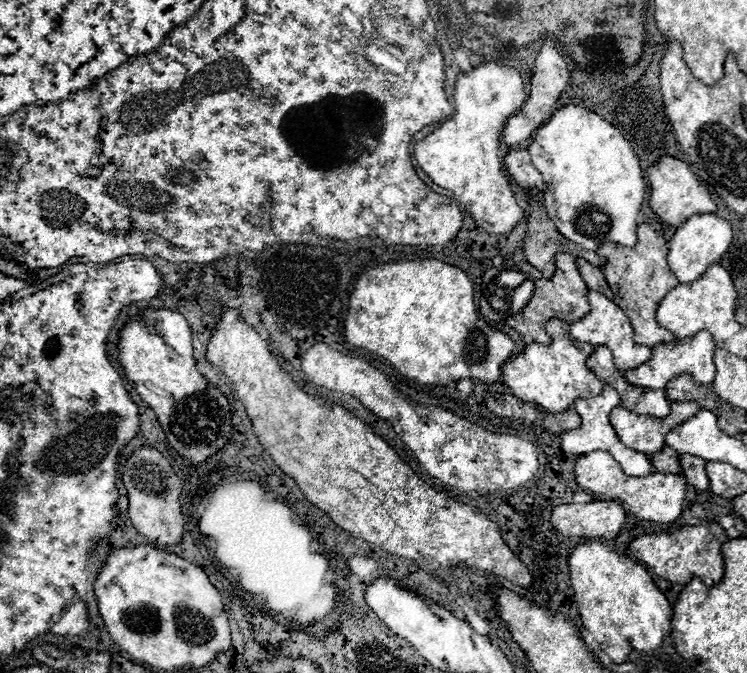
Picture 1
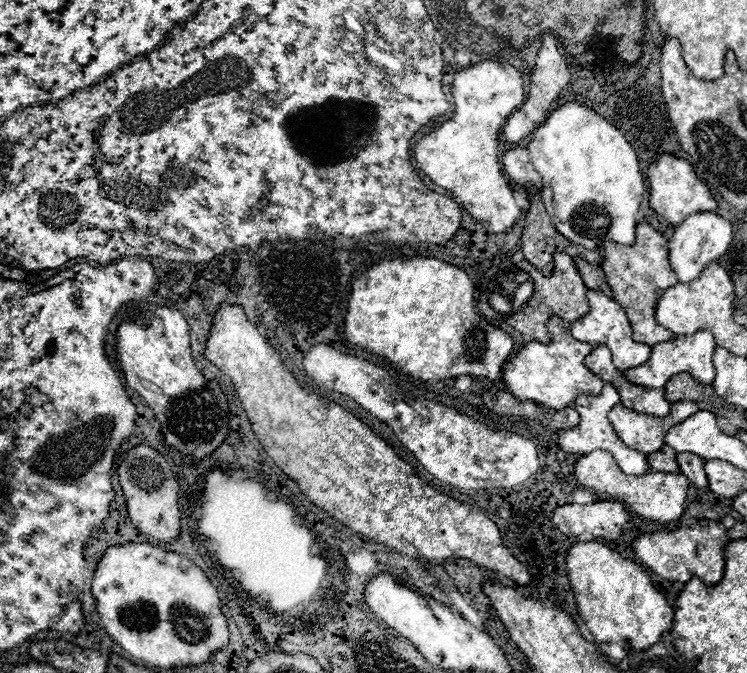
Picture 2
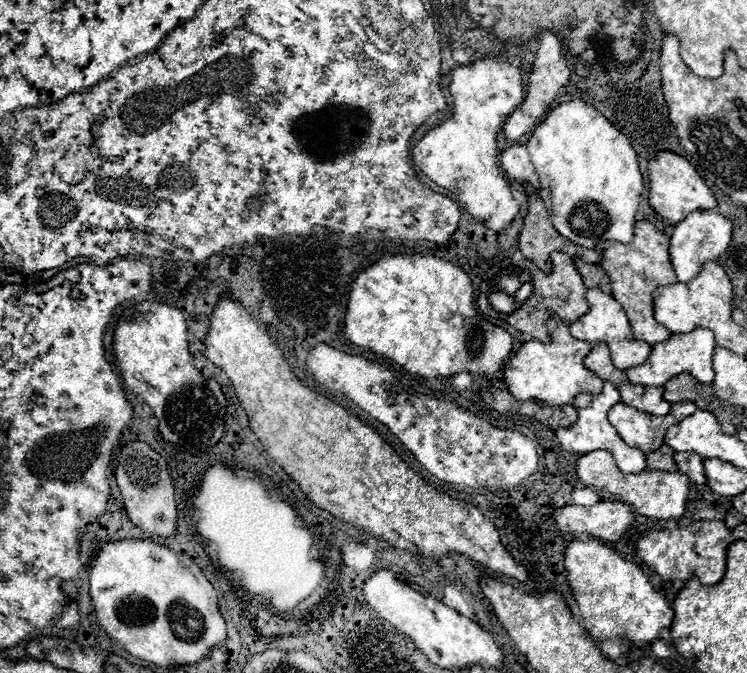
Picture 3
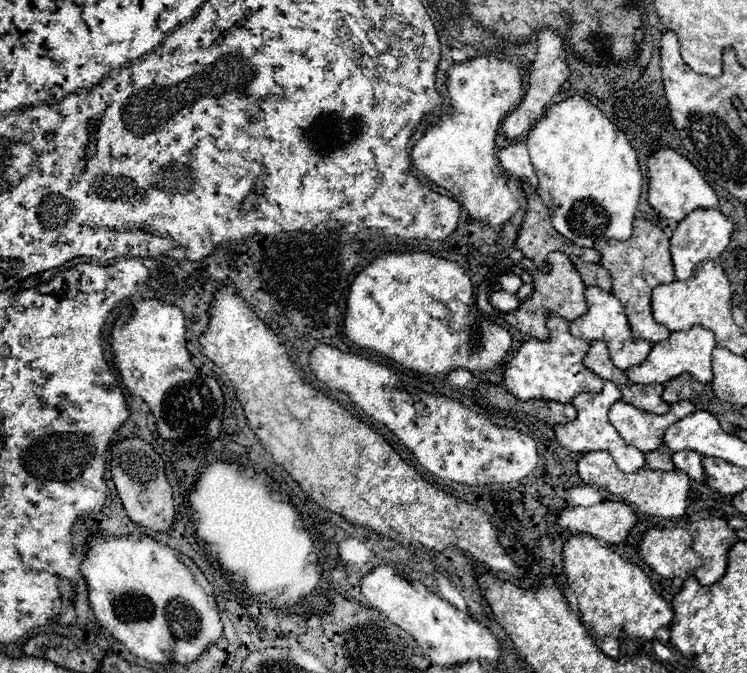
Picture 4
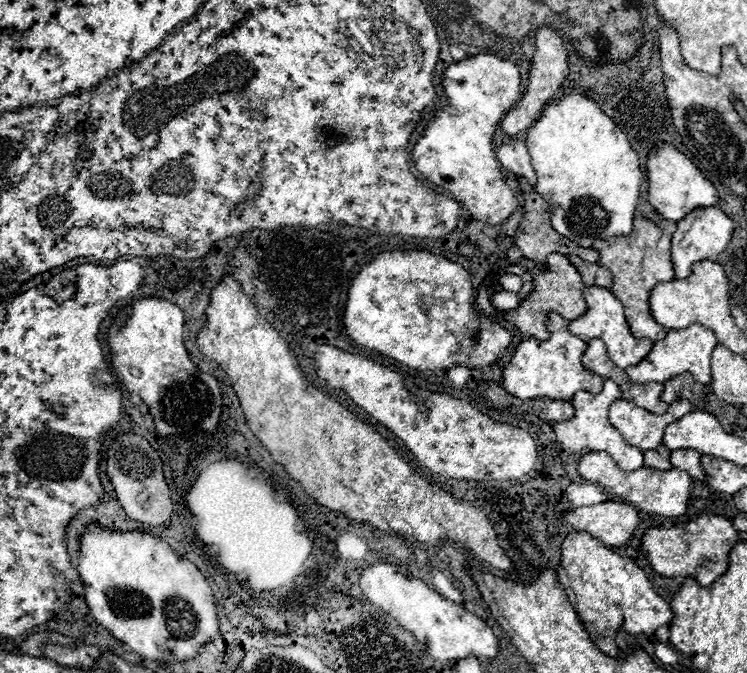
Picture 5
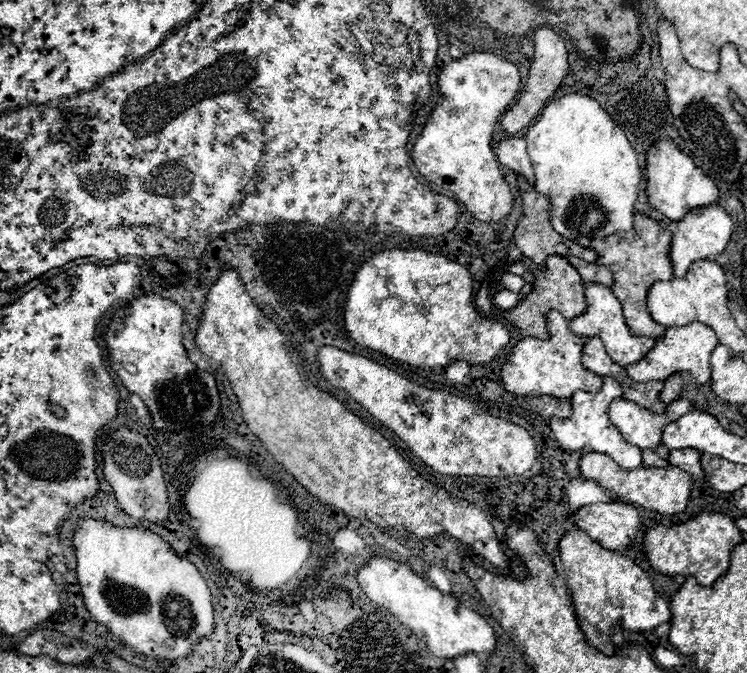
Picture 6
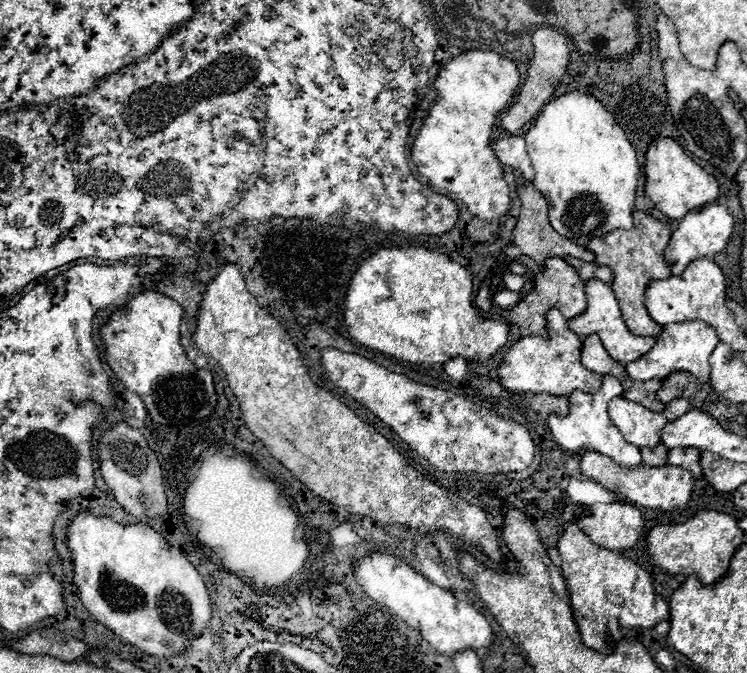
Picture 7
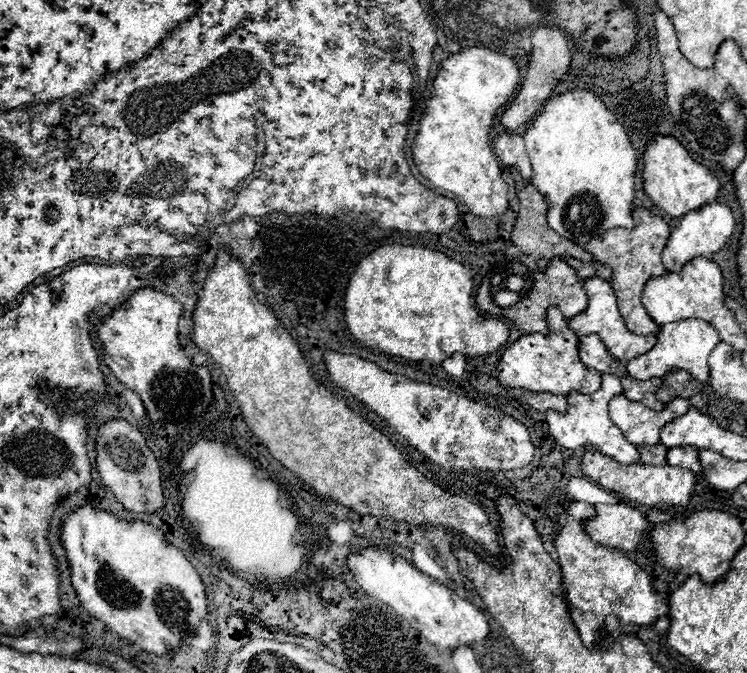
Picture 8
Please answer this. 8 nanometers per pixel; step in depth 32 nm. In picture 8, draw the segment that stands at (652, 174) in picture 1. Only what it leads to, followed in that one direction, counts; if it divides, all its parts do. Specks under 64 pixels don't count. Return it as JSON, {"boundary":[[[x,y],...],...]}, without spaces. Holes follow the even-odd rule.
{"boundary":[[[656,134],[644,150],[642,156],[642,188],[644,194],[666,214],[684,216],[690,210],[712,202],[718,196],[718,178],[700,162],[696,162],[688,150],[668,134]]]}

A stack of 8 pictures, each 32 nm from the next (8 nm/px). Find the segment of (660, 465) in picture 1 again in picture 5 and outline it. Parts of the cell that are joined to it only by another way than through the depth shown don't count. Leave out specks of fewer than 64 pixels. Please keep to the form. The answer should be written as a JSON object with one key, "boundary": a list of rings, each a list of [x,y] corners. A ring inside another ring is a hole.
{"boundary":[[[662,444],[660,448],[656,450],[646,450],[642,452],[644,454],[644,466],[650,466],[650,468],[660,468],[660,470],[666,470],[670,468],[670,450]]]}

